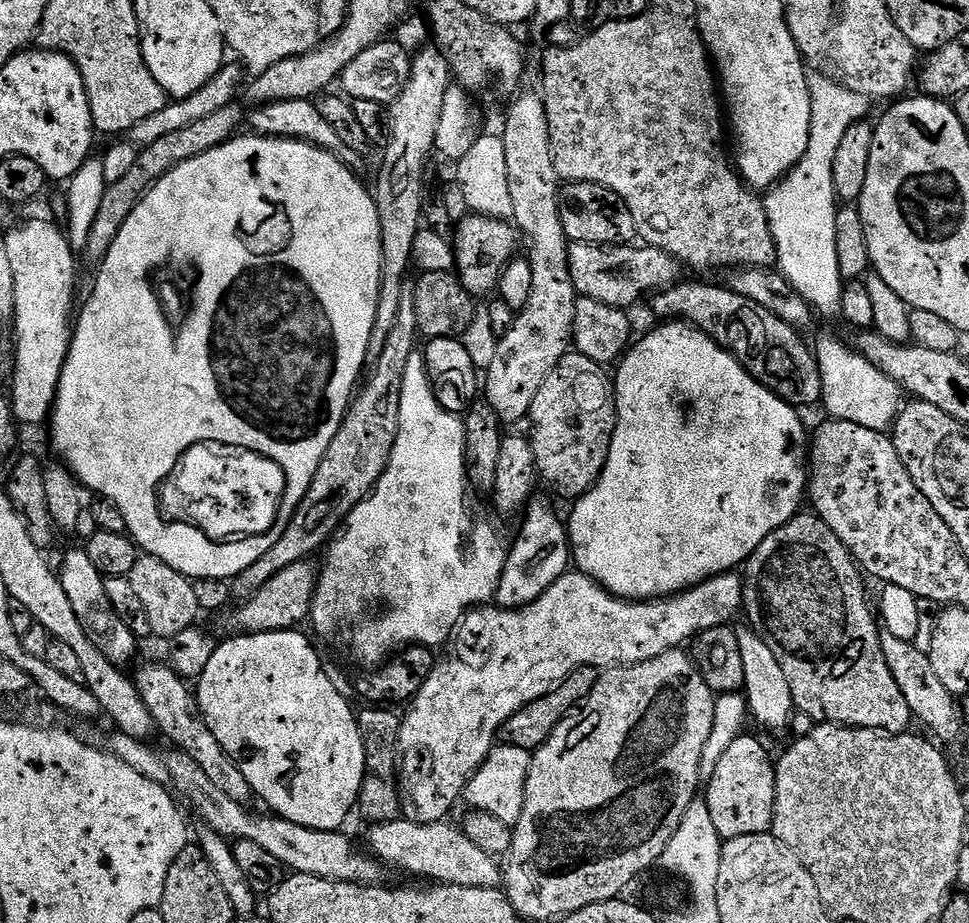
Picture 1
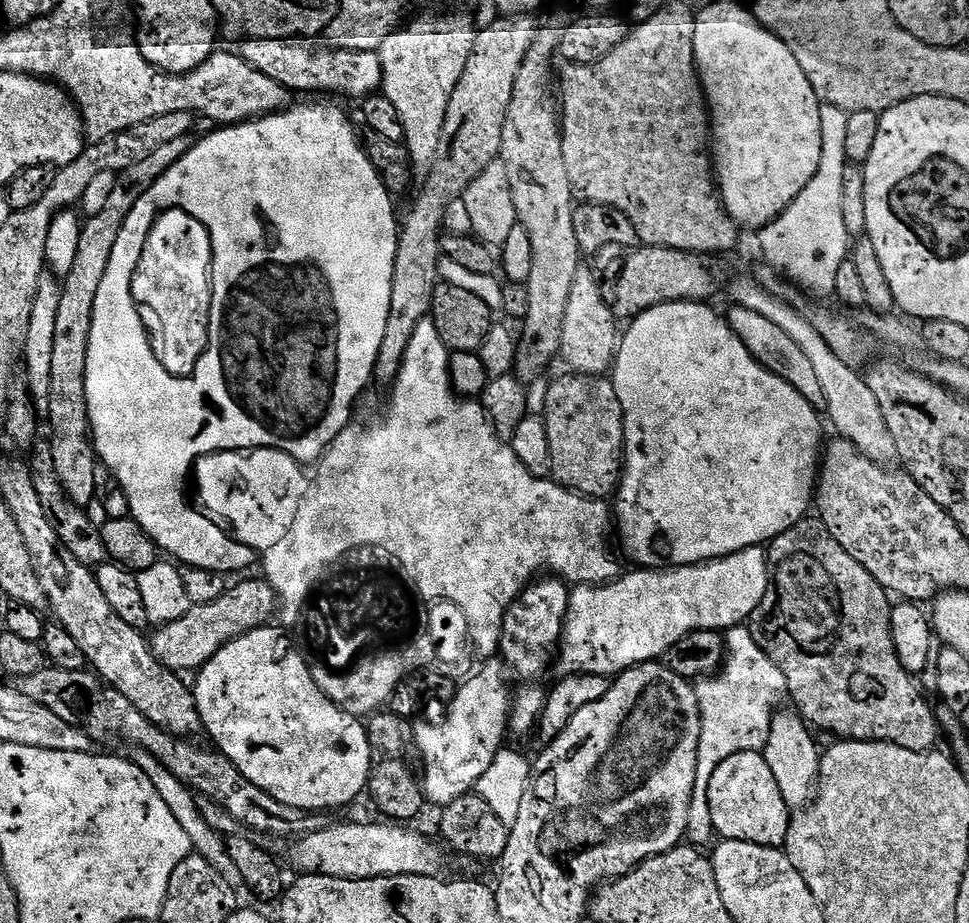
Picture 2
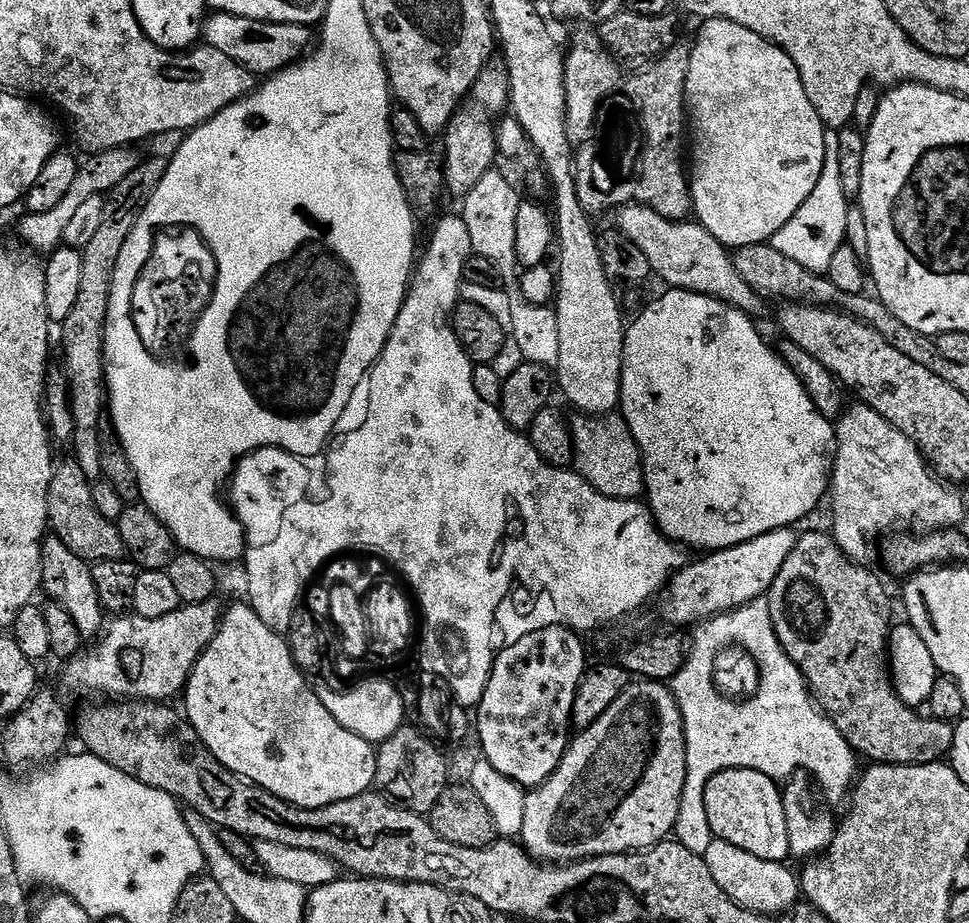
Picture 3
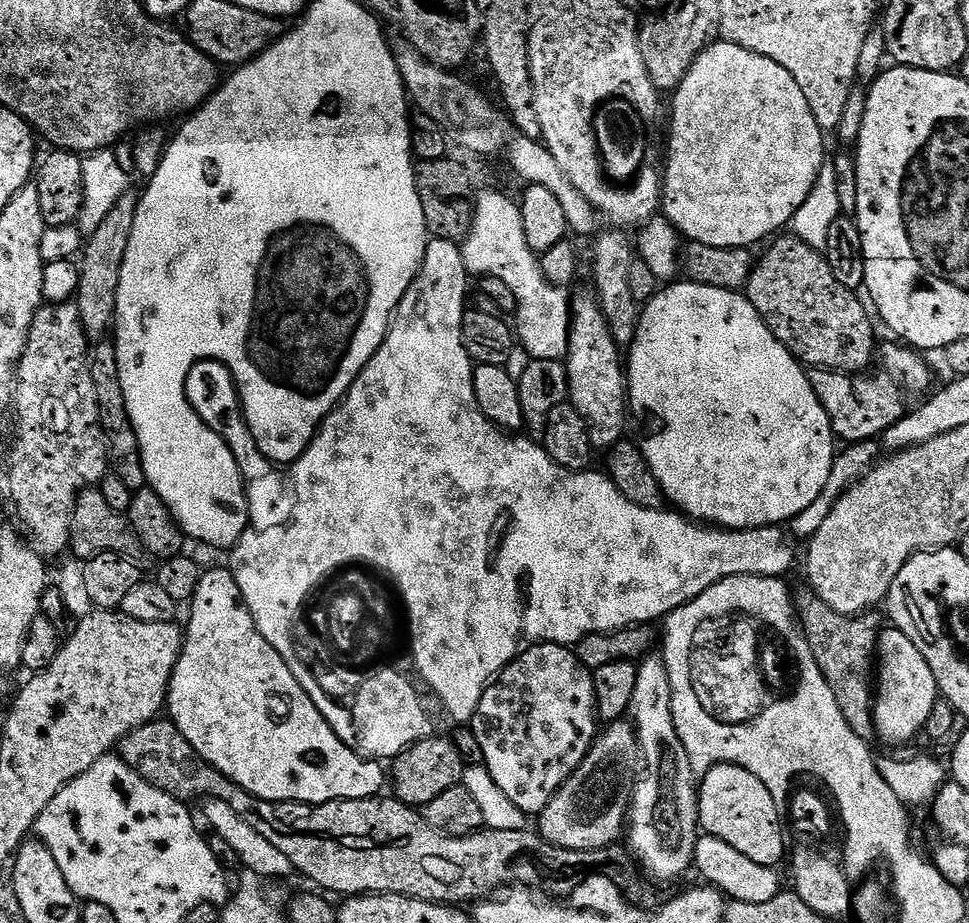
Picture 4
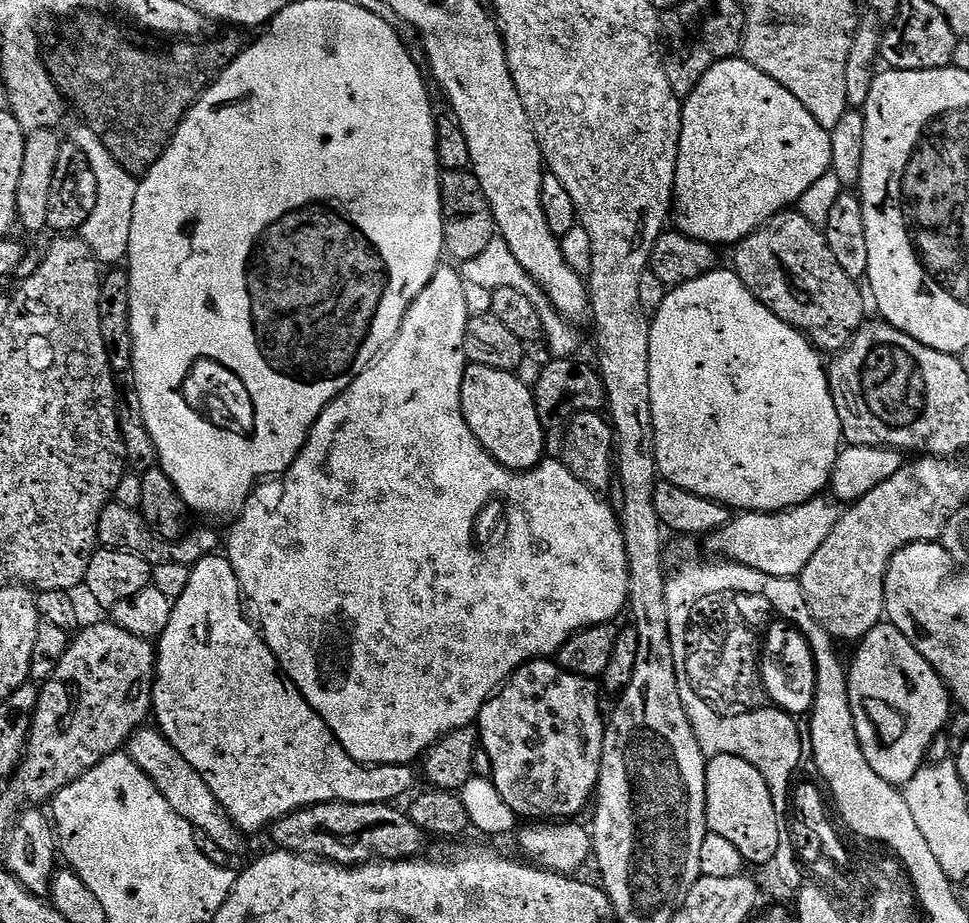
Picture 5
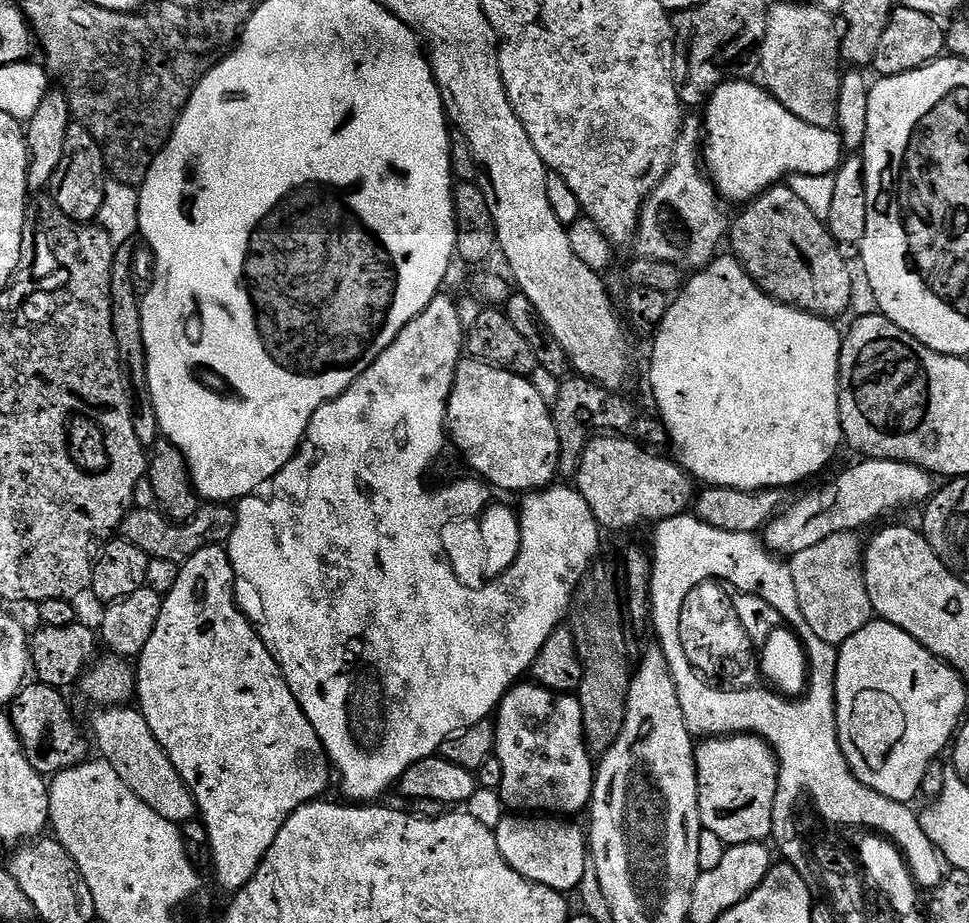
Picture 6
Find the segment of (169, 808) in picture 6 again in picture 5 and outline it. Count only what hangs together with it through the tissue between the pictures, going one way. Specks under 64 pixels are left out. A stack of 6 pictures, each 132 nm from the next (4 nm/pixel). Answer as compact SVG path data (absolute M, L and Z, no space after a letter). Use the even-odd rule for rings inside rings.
M142 726L133 732L126 745L126 751L136 765L151 778L157 786L159 793L170 803L174 812L182 817L193 829L202 829L204 832L228 852L231 856L238 856L246 846L247 837L236 826L225 808L214 797L210 786L206 785L202 776L174 749L159 729Z

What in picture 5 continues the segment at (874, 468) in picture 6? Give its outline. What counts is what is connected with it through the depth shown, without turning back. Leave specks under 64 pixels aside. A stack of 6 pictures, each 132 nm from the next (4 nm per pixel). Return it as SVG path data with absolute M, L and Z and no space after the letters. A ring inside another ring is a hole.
M813 498L781 512L740 512L733 515L725 528L711 534L712 548L720 555L717 557L734 564L745 564L750 570L758 570L774 578L799 578L802 570L806 570L806 562L814 558L818 546L822 546L842 515L839 503L824 499Z

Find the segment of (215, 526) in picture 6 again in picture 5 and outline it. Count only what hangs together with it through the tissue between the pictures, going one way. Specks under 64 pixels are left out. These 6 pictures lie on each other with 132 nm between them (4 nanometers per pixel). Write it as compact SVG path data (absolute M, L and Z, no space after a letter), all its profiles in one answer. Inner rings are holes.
M109 502L102 510L98 518L98 530L96 539L105 548L119 548L121 552L129 552L135 556L141 556L145 564L155 566L162 562L178 562L179 564L194 565L202 558L213 555L216 548L221 547L222 536L219 536L212 528L193 527L187 536L178 540L164 540L156 535L156 531L144 521L139 511L127 509L115 502Z

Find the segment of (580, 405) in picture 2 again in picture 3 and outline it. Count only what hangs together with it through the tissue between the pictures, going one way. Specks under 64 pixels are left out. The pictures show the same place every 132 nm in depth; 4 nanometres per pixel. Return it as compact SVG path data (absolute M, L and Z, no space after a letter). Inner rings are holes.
M580 414L577 417L570 424L570 460L573 465L576 463L576 475L604 496L615 500L640 500L646 492L642 479L642 457L623 415L605 414L597 418L595 415Z

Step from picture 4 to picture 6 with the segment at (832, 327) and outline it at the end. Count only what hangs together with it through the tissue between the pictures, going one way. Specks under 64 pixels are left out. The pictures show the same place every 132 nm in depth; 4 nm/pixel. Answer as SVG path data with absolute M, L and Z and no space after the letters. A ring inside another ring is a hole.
M773 186L755 197L744 210L737 220L731 221L730 252L767 296L831 321L851 306L849 261L829 234L827 223L814 218L814 213L797 198L794 190Z

